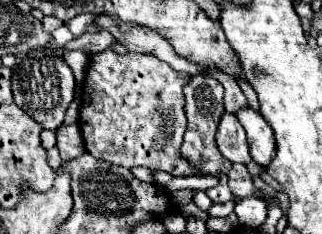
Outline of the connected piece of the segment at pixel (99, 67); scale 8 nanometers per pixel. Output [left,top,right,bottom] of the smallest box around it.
[79,51,191,177]

